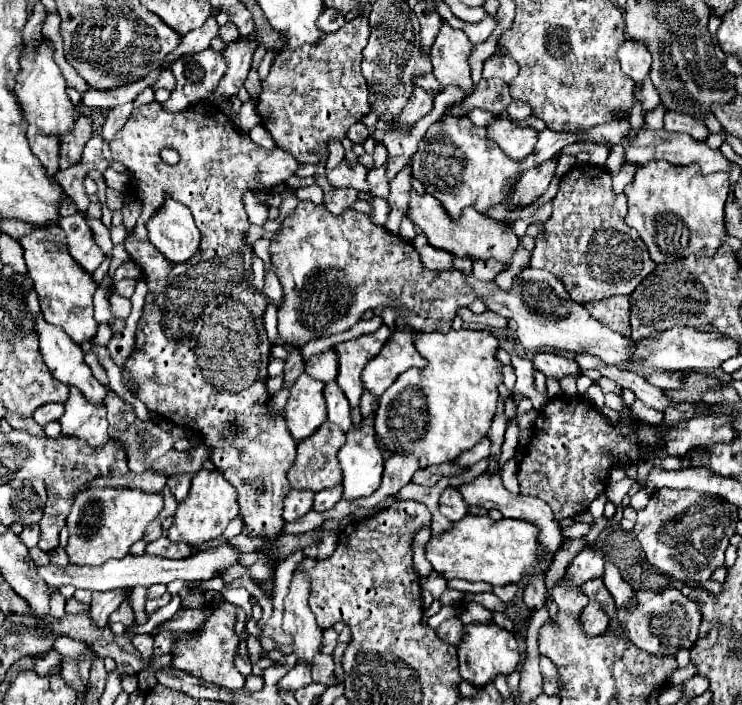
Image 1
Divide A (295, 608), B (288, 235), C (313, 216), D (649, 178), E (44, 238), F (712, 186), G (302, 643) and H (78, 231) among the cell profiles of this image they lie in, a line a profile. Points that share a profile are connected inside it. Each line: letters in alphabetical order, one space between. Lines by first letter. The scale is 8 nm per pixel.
A G
B C
D F
E
H

